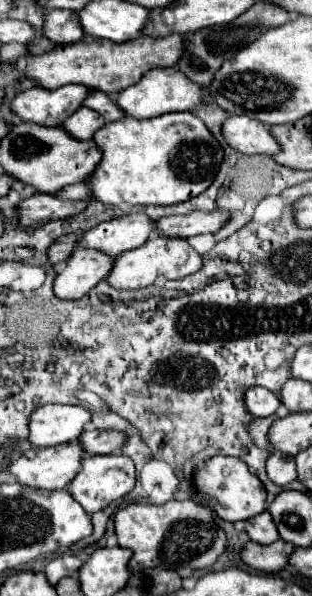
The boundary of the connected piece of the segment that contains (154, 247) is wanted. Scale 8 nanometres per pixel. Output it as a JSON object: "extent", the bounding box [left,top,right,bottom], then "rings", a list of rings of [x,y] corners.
{"extent":[107,235,201,289],"rings":[[[151,235],[141,247],[131,249],[115,257],[111,273],[107,275],[107,283],[115,289],[141,289],[153,285],[157,279],[183,279],[185,275],[195,273],[201,267],[201,257],[185,239],[169,239],[163,235]]]}

